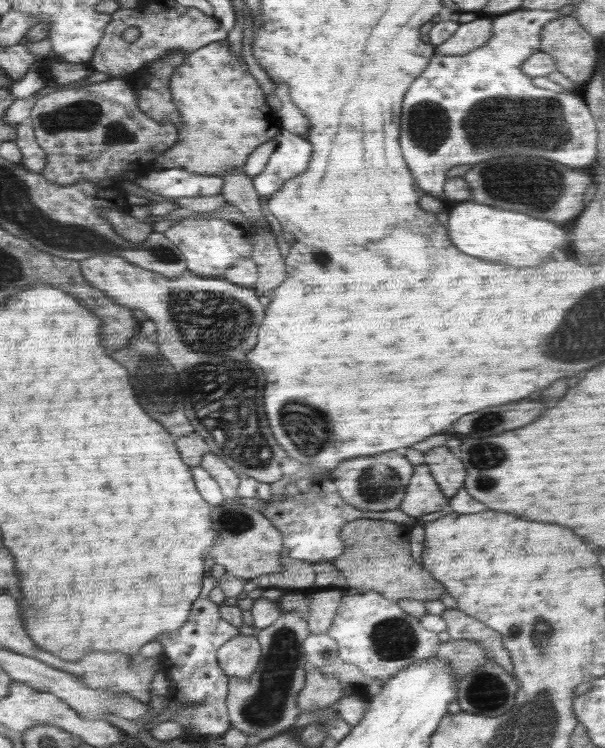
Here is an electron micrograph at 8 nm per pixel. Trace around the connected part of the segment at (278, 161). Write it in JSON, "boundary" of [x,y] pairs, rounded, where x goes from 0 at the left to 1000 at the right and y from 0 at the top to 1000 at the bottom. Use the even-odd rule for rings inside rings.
{"boundary":[[[464,172],[455,187],[460,189],[458,197],[436,227],[417,238],[418,250],[433,262],[446,262],[469,242],[502,230],[516,207],[516,193],[476,174]]]}

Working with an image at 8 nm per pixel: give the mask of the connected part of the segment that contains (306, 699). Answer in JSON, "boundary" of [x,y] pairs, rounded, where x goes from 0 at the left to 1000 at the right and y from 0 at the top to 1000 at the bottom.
{"boundary":[[[511,890],[506,893],[502,920],[496,922],[489,943],[498,949],[544,945],[579,926],[580,918],[569,916],[550,902],[536,902],[532,896]]]}

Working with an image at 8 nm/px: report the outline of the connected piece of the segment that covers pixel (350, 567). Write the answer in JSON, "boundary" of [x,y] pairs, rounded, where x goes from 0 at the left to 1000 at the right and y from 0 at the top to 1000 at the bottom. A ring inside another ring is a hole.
{"boundary":[[[592,694],[575,698],[562,709],[562,721],[569,723],[572,734],[559,747],[545,749],[559,763],[572,773],[574,786],[592,786],[592,791],[621,790],[645,802],[727,802],[737,786],[722,778],[707,762],[696,754],[689,754],[679,743],[679,730],[676,727],[681,703],[658,701],[648,697],[630,697],[618,694]]]}

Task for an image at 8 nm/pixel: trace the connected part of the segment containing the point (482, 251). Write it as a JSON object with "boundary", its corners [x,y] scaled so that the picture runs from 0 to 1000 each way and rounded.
{"boundary":[[[787,270],[747,271],[740,278],[740,318],[767,340],[803,348],[820,348],[846,356],[879,356],[906,342],[942,336],[942,314],[929,302],[907,294],[869,289],[850,281],[823,281]]]}

